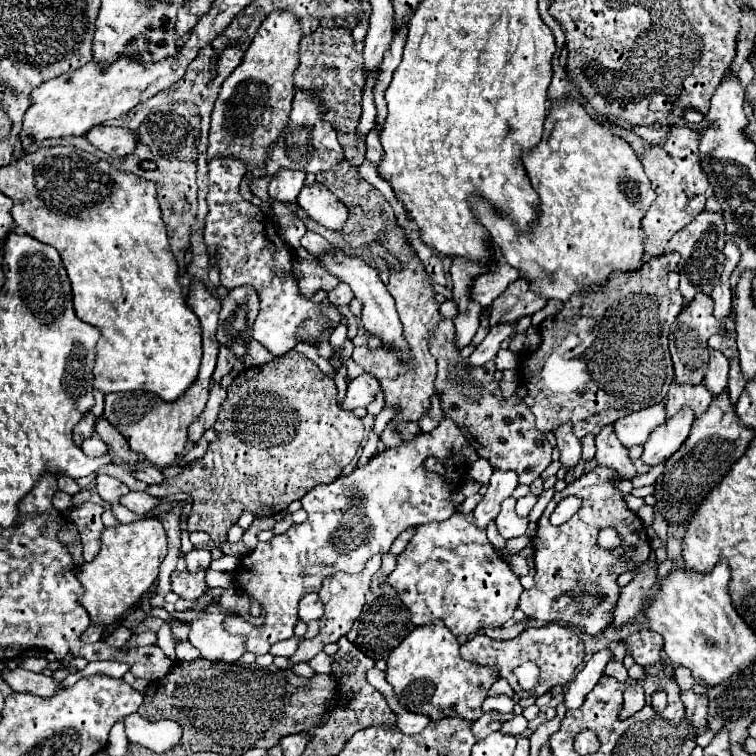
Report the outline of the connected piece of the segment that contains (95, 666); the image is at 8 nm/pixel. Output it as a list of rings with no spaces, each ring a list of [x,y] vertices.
[[[105,660],[105,662],[89,662],[83,670],[81,670],[87,678],[87,676],[93,676],[93,674],[107,674],[107,676],[113,676],[113,678],[119,678],[121,674],[129,672],[129,664],[125,662],[115,662],[115,660]]]

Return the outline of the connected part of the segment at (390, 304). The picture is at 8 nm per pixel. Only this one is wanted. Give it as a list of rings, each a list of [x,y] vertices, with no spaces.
[[[335,250],[333,256],[323,256],[321,258],[321,266],[325,270],[329,270],[331,274],[335,274],[341,282],[347,282],[355,294],[355,298],[363,304],[363,312],[361,312],[361,324],[363,328],[377,336],[385,346],[395,346],[403,358],[407,358],[407,344],[403,342],[403,328],[401,328],[401,322],[399,322],[399,316],[397,316],[397,310],[395,310],[395,300],[391,298],[387,286],[381,282],[377,270],[373,270],[371,266],[367,266],[363,260],[357,260],[357,258],[351,258],[351,256],[345,256],[343,252]]]

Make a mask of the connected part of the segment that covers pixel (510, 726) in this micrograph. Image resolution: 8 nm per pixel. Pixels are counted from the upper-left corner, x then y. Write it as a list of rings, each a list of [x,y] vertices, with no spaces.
[[[515,716],[513,720],[509,720],[509,722],[505,722],[505,724],[501,726],[501,732],[511,734],[511,736],[519,736],[525,728],[527,728],[527,720],[525,720],[523,716]]]

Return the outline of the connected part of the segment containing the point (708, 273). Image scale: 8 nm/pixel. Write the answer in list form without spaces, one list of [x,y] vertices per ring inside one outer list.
[[[703,210],[691,224],[681,228],[671,240],[669,248],[681,254],[679,260],[679,274],[681,274],[681,294],[685,302],[691,302],[691,298],[697,292],[711,294],[711,286],[715,284],[715,278],[719,274],[719,266],[723,266],[723,242],[725,242],[725,222],[721,212],[707,212]]]

